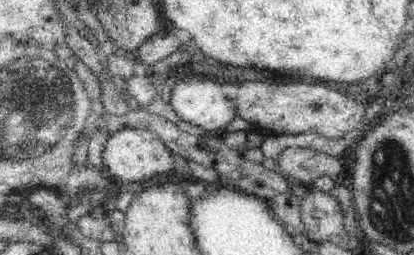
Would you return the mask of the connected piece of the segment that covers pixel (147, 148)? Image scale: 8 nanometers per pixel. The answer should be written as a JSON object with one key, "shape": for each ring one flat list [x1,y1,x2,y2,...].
{"shape":[[127,126,109,134,102,152,102,162,110,176,117,176,125,182,137,182,148,180,156,175,173,172,177,168,174,155,157,136,157,133]]}

